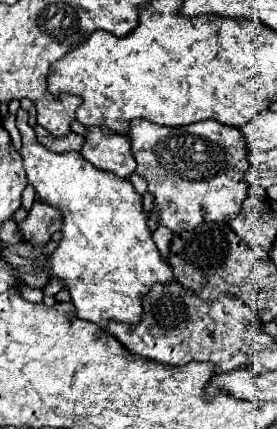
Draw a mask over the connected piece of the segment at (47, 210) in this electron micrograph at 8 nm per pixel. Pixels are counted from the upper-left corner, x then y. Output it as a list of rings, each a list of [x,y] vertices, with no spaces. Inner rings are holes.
[[[36,200],[28,216],[18,226],[24,240],[32,244],[48,244],[50,236],[62,226],[60,210],[56,210],[56,206],[48,206],[46,202]]]

